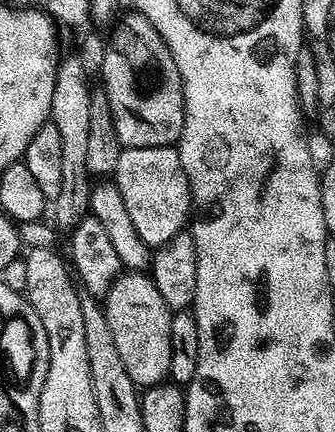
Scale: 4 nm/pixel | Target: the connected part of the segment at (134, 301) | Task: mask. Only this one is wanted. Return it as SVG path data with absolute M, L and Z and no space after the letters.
M140 271L125 272L102 298L102 306L119 358L133 383L137 387L165 384L169 380L172 354L170 323L173 310L168 309L166 299L158 295L158 287L154 287L151 276Z

